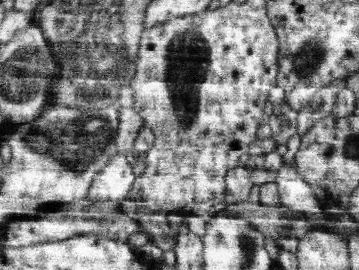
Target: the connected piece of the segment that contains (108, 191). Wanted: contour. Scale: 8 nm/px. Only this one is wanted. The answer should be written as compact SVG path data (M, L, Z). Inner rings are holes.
M117 154L96 174L88 198L94 201L125 200L137 179L126 156Z

